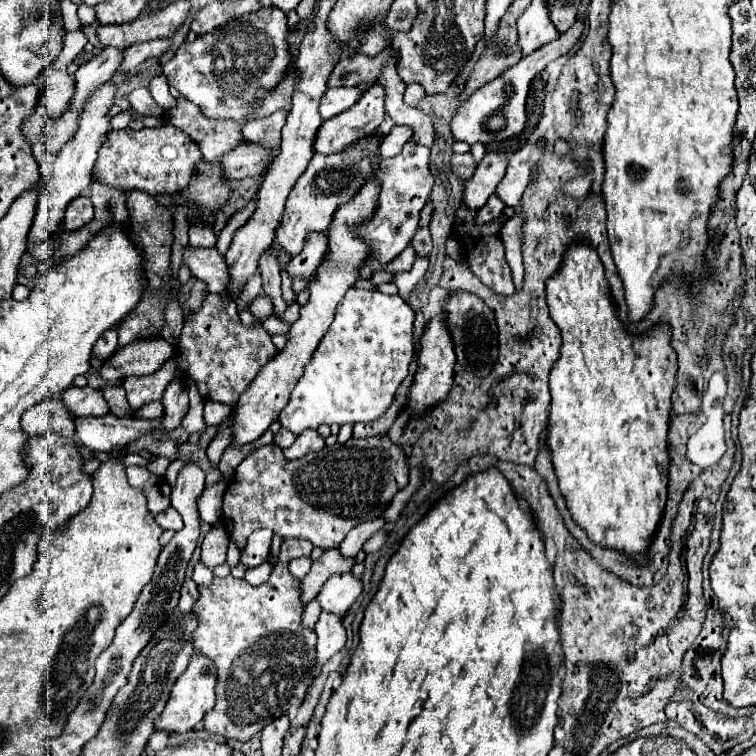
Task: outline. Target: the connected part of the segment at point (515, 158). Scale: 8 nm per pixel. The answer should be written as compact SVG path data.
M528 142L518 152L512 154L506 176L496 188L496 194L502 198L506 206L518 206L520 198L530 182L532 170L536 170L536 164L542 160L544 154L544 142Z

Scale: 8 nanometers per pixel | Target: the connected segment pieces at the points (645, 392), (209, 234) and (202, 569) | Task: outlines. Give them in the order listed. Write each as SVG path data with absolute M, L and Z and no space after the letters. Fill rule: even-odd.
M572 244L570 250L564 254L562 268L558 274L554 274L546 282L546 294L548 294L548 306L550 306L550 316L556 322L556 326L562 332L562 348L560 348L560 358L556 366L550 372L550 428L548 428L548 448L550 448L550 458L558 476L560 492L566 500L566 506L574 518L574 522L588 534L588 538L596 546L606 546L610 550L620 552L622 556L630 558L632 564L636 566L646 566L646 546L654 540L654 534L658 532L660 520L662 520L662 510L666 506L666 462L670 462L670 454L666 454L666 434L670 428L670 410L672 410L672 394L674 394L674 380L676 380L676 352L670 346L670 330L666 326L658 326L650 330L646 336L628 336L626 330L622 328L620 320L616 318L616 304L610 294L610 286L604 278L604 266L598 258L598 254L588 246L588 244Z
M198 224L190 228L190 242L192 248L196 247L215 247L216 234L206 226L206 224Z
M200 562L200 564L196 564L192 578L194 578L194 582L196 582L198 586L208 586L214 576L212 576L212 570L208 570L208 568Z

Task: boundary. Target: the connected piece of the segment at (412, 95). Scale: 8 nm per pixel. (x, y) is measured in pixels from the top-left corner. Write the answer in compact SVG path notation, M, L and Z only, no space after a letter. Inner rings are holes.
M410 84L404 92L404 102L412 108L416 108L422 102L422 98L426 98L426 90L422 90L422 86L418 84Z

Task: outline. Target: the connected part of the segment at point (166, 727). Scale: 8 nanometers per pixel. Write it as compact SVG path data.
M192 656L184 674L180 674L180 678L176 680L176 684L170 692L170 698L166 702L166 708L160 714L160 718L156 720L154 728L168 732L168 734L186 734L186 732L194 730L196 724L204 718L204 714L208 714L214 706L214 686L216 686L214 664L204 656Z

